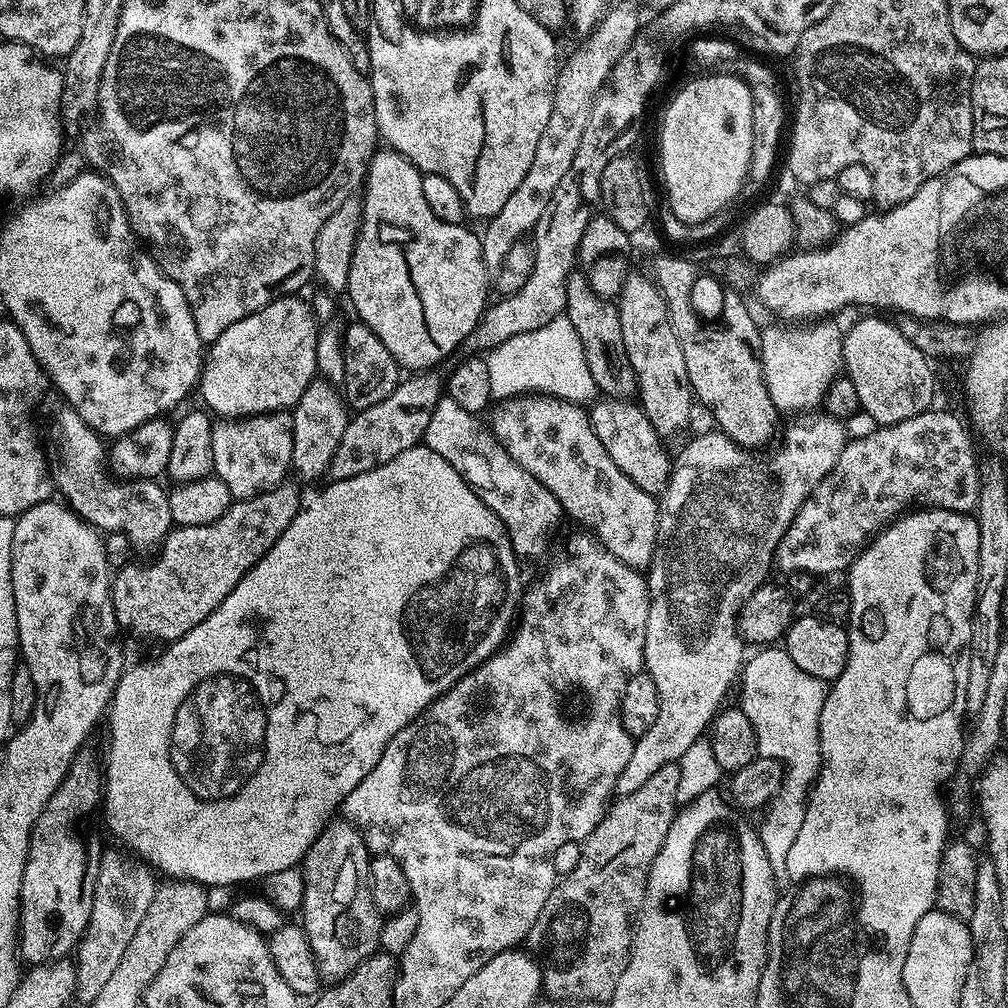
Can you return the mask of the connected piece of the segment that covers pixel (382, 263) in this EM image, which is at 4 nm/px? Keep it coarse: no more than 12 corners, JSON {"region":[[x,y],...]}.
{"region":[[373,152],[346,296],[401,369],[485,313],[481,237]]}

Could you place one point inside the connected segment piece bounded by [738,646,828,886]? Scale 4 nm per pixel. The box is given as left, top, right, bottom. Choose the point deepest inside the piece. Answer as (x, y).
(784, 704)

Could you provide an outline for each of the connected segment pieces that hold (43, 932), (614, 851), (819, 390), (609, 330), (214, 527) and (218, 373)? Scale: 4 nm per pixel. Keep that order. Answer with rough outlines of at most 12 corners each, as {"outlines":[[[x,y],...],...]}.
{"outlines":[[[73,763],[38,814],[20,891],[18,956],[65,959],[90,918],[80,823],[102,776]],[[679,763],[613,799],[536,923],[551,999],[607,1005]],[[832,322],[758,345],[777,409],[812,410],[841,375]],[[583,272],[566,282],[588,379],[608,398],[637,395],[620,309]],[[285,482],[173,527],[112,576],[117,625],[171,642],[218,610],[301,507]],[[296,294],[207,349],[209,413],[296,407],[314,379],[314,317]]]}

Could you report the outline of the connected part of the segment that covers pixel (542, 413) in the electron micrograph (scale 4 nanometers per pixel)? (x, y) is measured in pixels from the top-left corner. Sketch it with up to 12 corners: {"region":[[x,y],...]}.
{"region":[[513,398],[510,458],[607,552],[647,569],[657,497],[618,470],[589,413]]}

